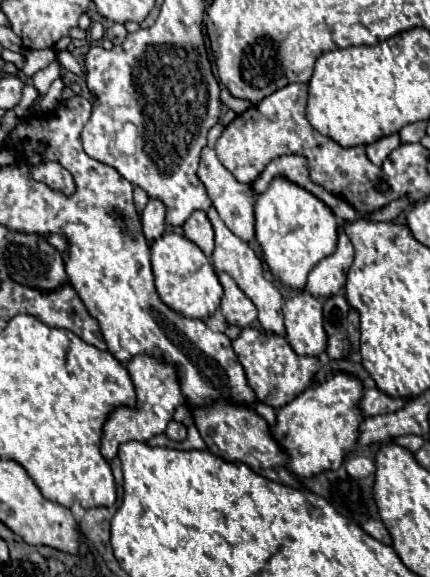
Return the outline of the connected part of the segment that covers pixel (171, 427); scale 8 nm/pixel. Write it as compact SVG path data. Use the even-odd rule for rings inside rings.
M172 420L172 422L168 424L168 428L166 428L166 436L168 436L170 440L180 442L180 440L186 438L186 426L184 426L184 424L178 424L178 422Z

